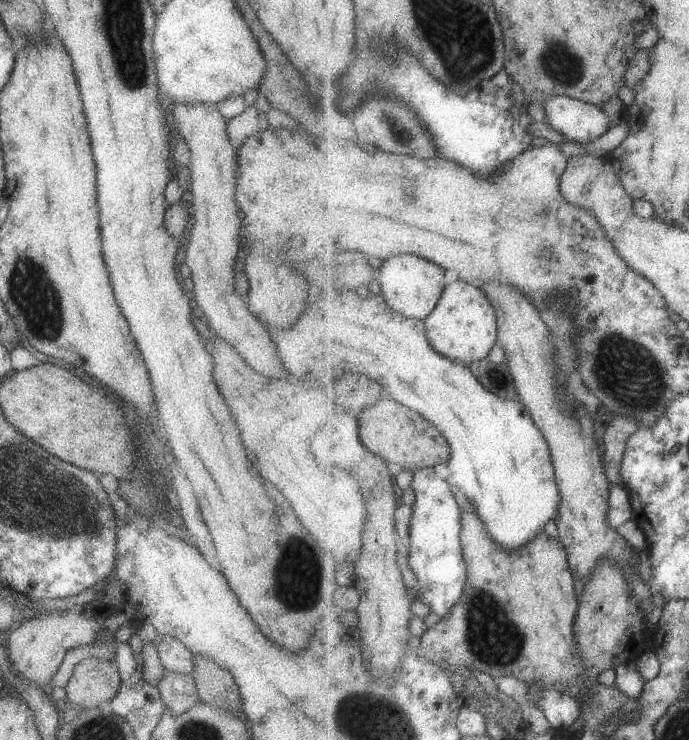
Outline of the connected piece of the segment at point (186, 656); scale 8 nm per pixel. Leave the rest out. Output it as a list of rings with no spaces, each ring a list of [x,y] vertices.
[[[158,636],[154,641],[157,657],[164,670],[180,674],[193,671],[191,652],[181,642],[170,636]]]

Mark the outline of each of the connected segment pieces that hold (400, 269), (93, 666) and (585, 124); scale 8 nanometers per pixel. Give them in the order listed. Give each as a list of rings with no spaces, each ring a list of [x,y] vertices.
[[[399,254],[383,264],[378,282],[389,307],[406,318],[425,321],[435,311],[448,286],[445,270],[431,260],[411,254]]]
[[[89,656],[74,667],[65,693],[66,698],[82,709],[95,709],[105,708],[119,688],[120,677],[115,663]]]
[[[560,95],[542,105],[549,124],[571,141],[595,141],[611,129],[611,118],[605,110],[580,99]]]

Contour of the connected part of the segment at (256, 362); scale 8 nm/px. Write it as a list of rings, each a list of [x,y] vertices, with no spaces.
[[[166,103],[175,122],[175,132],[190,152],[191,225],[185,241],[183,262],[191,271],[193,289],[192,306],[217,338],[225,340],[245,361],[245,364],[263,376],[279,378],[283,372],[273,340],[264,326],[247,310],[247,302],[235,292],[233,264],[237,249],[241,247],[242,224],[235,204],[235,145],[225,132],[226,120],[213,103]]]

